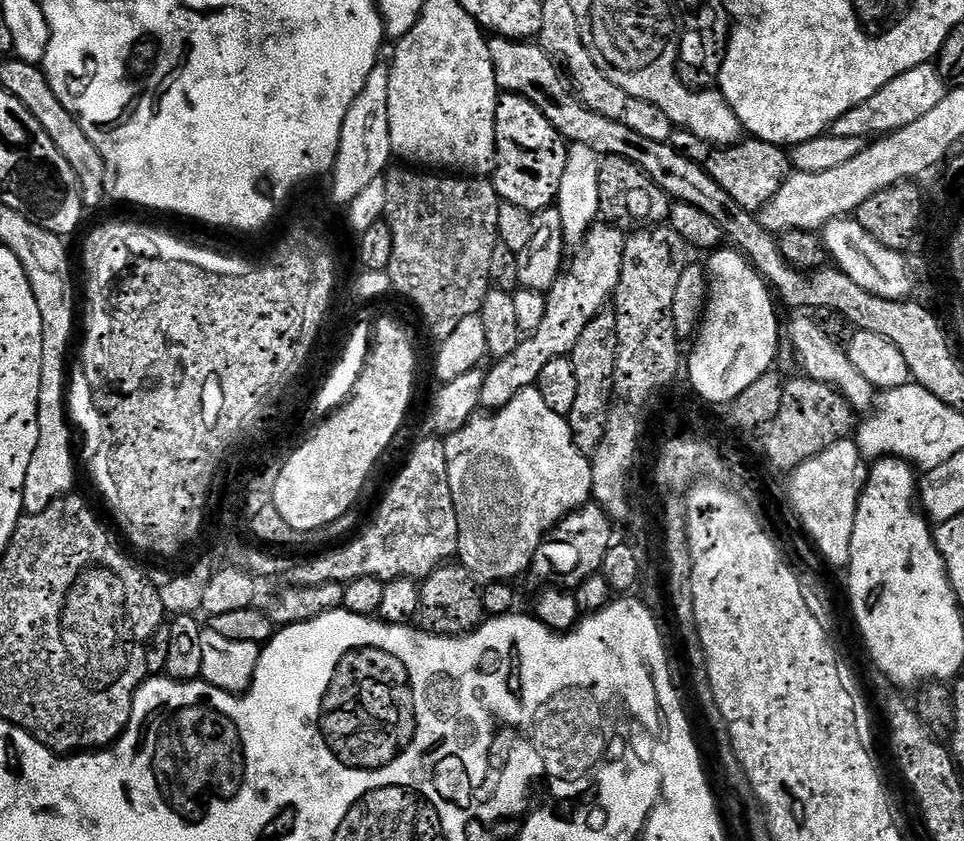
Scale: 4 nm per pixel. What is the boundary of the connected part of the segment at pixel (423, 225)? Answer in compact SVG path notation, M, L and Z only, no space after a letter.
M400 166L404 168L387 169L384 176L386 186L386 206L384 215L390 226L390 234L394 234L394 255L390 257L390 266L387 274L392 279L392 287L396 292L400 291L418 311L424 315L424 320L428 323L430 331L436 335L437 341L445 340L450 334L454 334L454 329L458 327L465 318L472 318L480 315L482 302L486 302L486 294L490 290L492 279L490 278L490 258L494 254L494 246L498 243L500 235L498 234L498 210L502 203L500 195L496 193L495 183L488 178L473 178L468 174L436 174L440 176L431 176L431 171L417 170L412 166Z

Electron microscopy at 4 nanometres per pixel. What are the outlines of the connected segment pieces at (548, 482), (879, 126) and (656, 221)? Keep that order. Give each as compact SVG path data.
M535 386L523 388L506 406L489 411L487 414L474 415L466 422L462 430L458 430L457 433L444 440L444 449L446 450L446 462L450 474L450 494L454 498L454 510L458 514L458 550L456 556L466 571L471 572L480 582L494 580L512 582L517 579L515 576L520 576L523 572L527 573L531 569L534 554L544 537L555 528L562 518L569 516L575 508L583 508L585 504L589 503L592 495L591 459L583 456L578 450L578 446L574 446L574 438L567 419L554 414L554 410L550 410L550 406L546 406L542 394Z
M935 63L914 66L914 70L906 70L906 74L898 74L898 78L886 82L886 86L882 86L874 98L854 106L854 110L838 118L834 125L835 135L842 138L879 138L896 132L910 126L910 122L918 122L922 114L930 114L930 110L934 110L945 95L946 81Z
M606 156L598 170L598 202L603 223L613 224L625 234L660 226L668 219L670 198L634 162L621 156Z

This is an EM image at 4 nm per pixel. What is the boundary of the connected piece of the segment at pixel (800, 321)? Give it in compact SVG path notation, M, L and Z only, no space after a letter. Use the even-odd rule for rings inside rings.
M796 314L789 324L786 324L786 336L792 339L792 348L796 351L796 356L800 359L800 368L805 377L809 380L817 380L823 384L830 384L837 388L846 398L846 402L852 407L853 413L867 414L872 411L878 400L877 388L862 378L862 373L854 367L854 362L850 362L847 351L840 348L835 339L828 335L828 331L819 323L811 320L811 315Z

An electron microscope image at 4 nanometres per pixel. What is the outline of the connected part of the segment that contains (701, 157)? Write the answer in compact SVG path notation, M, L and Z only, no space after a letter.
M676 130L670 142L678 154L698 162L698 166L702 166L702 170L706 170L706 174L710 174L710 178L714 178L714 182L718 182L718 186L738 202L738 206L751 212L759 213L765 208L774 194L782 190L790 175L789 153L781 145L768 144L765 140L744 138L738 144L717 146L702 142L702 138L694 138L694 134L689 132Z

